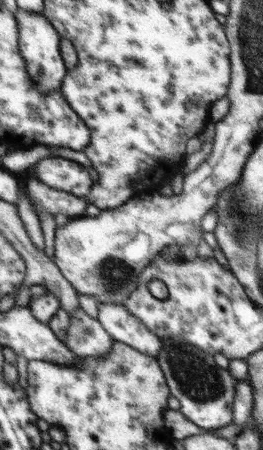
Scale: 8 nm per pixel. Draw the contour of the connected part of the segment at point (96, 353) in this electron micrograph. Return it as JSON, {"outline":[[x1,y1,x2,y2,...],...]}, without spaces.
{"outline":[[81,307,69,316,70,325,64,343,79,357,102,357,113,346,113,337,97,319,89,317]]}

